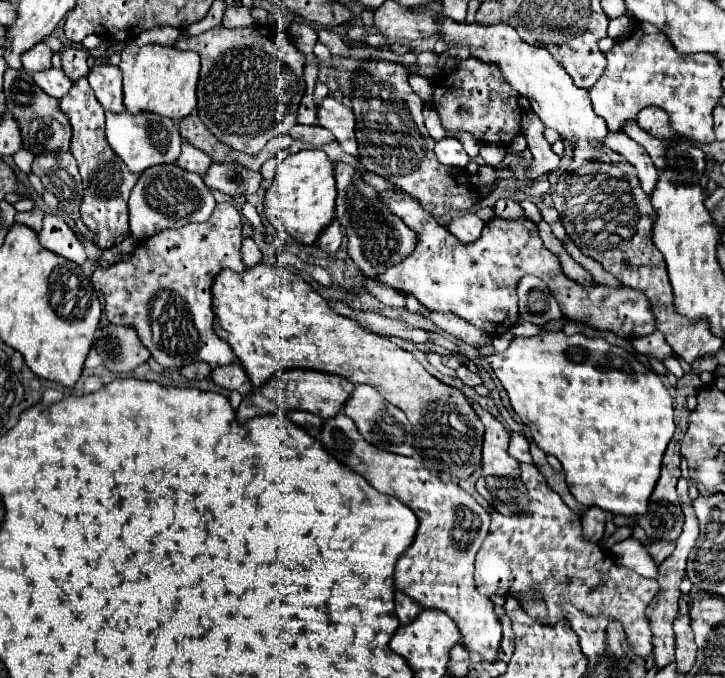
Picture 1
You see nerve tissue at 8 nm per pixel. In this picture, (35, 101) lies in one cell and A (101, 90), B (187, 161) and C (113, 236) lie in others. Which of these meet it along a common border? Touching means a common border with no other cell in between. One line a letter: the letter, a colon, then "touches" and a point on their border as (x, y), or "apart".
A: apart
B: apart
C: touches (68, 121)

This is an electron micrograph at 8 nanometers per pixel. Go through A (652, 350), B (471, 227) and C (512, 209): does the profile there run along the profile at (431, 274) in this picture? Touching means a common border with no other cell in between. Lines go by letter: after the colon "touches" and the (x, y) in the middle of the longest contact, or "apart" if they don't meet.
A: touches (643, 336)
B: touches (460, 240)
C: touches (509, 218)

